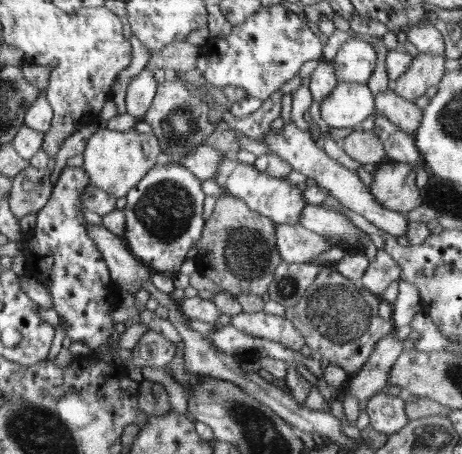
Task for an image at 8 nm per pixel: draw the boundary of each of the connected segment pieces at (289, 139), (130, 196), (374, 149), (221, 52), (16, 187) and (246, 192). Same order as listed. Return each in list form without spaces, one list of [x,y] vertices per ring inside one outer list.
[[[291,122],[284,124],[284,127],[278,132],[270,130],[264,140],[266,148],[271,150],[271,153],[278,155],[282,161],[290,164],[292,169],[297,170],[300,174],[304,174],[308,179],[316,180],[319,188],[324,188],[330,196],[339,200],[346,208],[350,208],[358,214],[362,214],[364,218],[372,223],[378,229],[390,234],[390,236],[404,236],[409,228],[409,220],[407,216],[394,210],[388,210],[372,196],[369,188],[364,185],[355,171],[352,171],[330,156],[326,155],[324,149],[318,148],[315,141],[312,139],[312,134],[309,130],[301,130]]]
[[[159,160],[126,194],[124,239],[130,251],[154,272],[172,275],[181,269],[190,248],[200,240],[205,226],[202,181],[184,165]]]
[[[356,128],[356,131],[350,132],[344,138],[343,147],[344,152],[356,162],[360,162],[361,165],[372,162],[378,166],[388,160],[384,144],[373,131]]]
[[[276,4],[261,8],[243,24],[234,27],[228,36],[211,40],[202,48],[196,68],[214,87],[222,90],[226,86],[236,86],[243,89],[247,97],[263,101],[281,91],[286,82],[298,75],[304,62],[319,60],[322,48],[316,34],[298,14]]]
[[[52,165],[37,169],[28,166],[11,179],[9,208],[16,219],[38,213],[49,201],[53,185],[50,182]]]
[[[227,156],[222,158],[214,181],[223,187],[228,194],[244,201],[250,210],[270,218],[270,221],[273,221],[276,225],[299,224],[300,213],[306,207],[304,190],[299,190],[296,184],[290,184],[286,178],[279,179],[267,176],[258,172],[254,165],[242,164],[237,159],[230,159]]]

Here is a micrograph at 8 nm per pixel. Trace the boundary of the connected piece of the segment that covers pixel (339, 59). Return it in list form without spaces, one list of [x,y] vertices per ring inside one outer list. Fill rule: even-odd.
[[[362,38],[348,39],[332,62],[337,81],[367,84],[376,68],[376,49]]]

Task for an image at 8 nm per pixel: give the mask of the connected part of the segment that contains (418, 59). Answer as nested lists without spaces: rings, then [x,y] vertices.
[[[418,53],[408,70],[392,85],[393,92],[409,101],[426,95],[431,86],[438,86],[445,74],[445,56]]]

